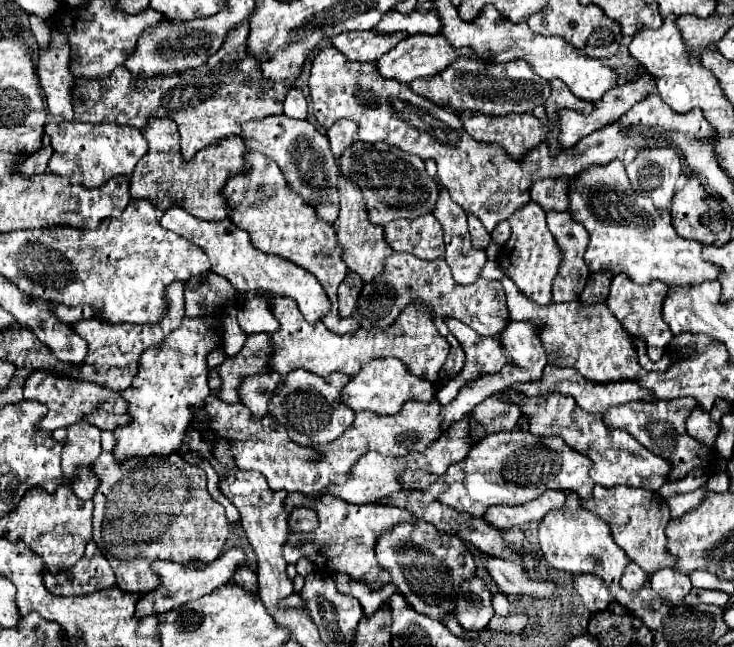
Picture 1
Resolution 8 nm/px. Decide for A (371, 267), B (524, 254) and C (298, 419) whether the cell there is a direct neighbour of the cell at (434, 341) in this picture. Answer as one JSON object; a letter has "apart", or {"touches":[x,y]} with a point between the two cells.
{"A":"apart","B":"apart","C":{"touches":[316,374]}}

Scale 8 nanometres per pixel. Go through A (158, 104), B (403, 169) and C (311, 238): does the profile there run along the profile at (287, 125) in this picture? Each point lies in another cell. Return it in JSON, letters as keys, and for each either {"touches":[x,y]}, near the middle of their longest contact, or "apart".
{"A":{"touches":[256,119]},"B":{"touches":[338,166]},"C":{"touches":[299,194]}}

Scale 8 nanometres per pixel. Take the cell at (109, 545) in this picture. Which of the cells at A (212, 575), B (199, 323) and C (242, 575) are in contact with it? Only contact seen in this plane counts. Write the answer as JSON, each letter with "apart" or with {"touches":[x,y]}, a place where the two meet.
{"A":{"touches":[173,561]},"B":{"touches":[140,459]},"C":"apart"}

